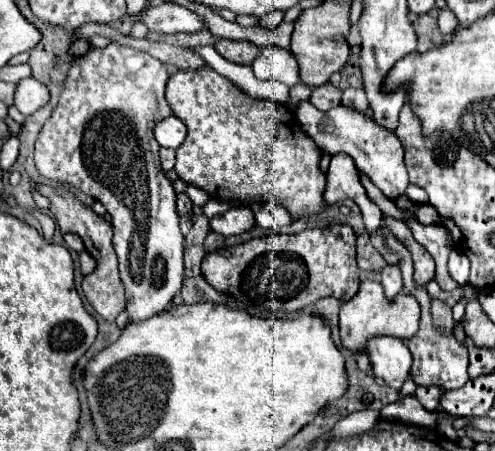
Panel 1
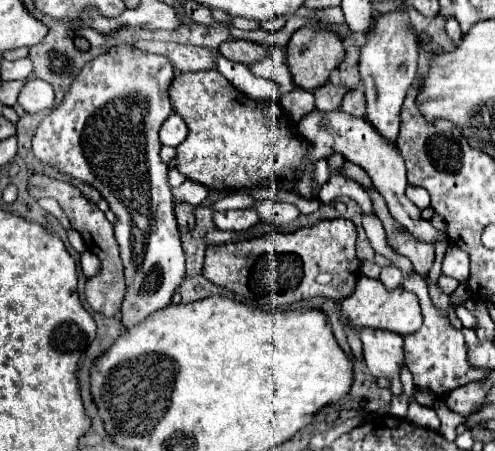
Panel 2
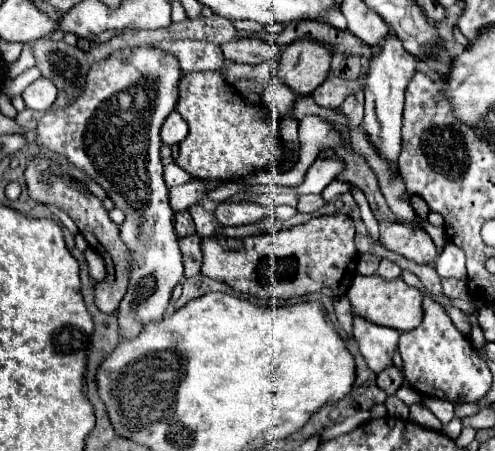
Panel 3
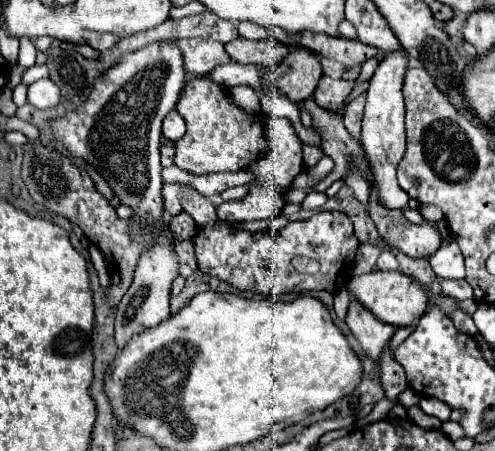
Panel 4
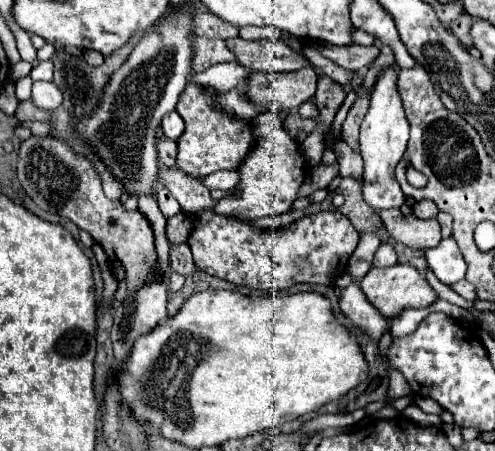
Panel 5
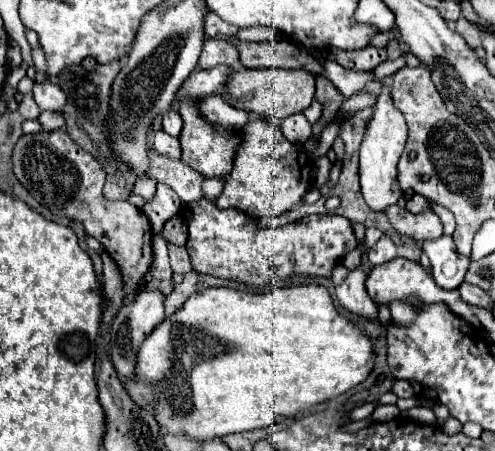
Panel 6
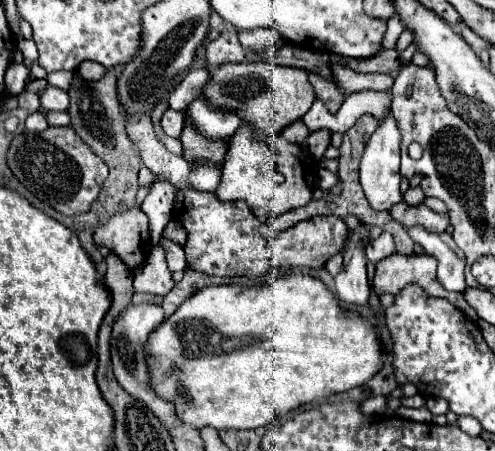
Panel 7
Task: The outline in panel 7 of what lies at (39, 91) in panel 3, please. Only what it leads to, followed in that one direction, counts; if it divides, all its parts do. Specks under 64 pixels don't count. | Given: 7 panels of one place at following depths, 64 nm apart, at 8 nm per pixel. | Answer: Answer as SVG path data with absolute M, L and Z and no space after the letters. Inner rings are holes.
M48 86L42 94L40 94L40 104L44 110L68 110L70 106L70 96L68 92L60 90L60 88L54 88L54 86Z

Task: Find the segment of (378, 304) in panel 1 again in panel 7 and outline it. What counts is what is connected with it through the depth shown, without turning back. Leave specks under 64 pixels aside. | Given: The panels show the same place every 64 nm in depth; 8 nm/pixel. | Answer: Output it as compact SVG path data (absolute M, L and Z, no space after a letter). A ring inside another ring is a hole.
M392 254L376 264L372 290L376 294L396 294L396 292L400 292L400 288L404 288L404 284L418 282L428 294L446 298L450 304L454 304L456 308L466 312L468 318L478 320L476 312L472 312L472 308L468 306L468 302L464 300L462 294L448 292L438 282L436 266L438 264L436 264L434 256L428 256L428 254L412 254L412 256Z

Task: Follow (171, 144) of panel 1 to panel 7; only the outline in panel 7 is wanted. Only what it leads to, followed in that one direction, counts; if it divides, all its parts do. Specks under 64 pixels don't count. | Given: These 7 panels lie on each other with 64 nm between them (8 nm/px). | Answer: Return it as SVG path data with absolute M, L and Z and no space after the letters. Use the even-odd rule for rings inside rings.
M168 108L168 110L164 112L162 120L160 120L160 126L162 126L162 130L164 130L164 134L166 134L166 136L180 138L182 128L184 128L184 114Z

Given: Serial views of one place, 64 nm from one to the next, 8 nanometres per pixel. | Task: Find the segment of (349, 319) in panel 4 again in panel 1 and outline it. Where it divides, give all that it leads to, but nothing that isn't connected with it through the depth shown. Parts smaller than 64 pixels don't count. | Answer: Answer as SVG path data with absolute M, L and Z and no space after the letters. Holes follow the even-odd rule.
M374 336L366 342L366 354L374 376L382 378L390 388L400 390L412 366L412 356L404 340L396 336Z

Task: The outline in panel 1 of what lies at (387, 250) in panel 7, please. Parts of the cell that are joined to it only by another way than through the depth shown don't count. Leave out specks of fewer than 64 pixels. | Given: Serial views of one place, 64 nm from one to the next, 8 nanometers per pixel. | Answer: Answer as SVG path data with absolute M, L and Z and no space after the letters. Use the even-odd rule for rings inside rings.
M384 226L384 234L386 234L386 244L390 250L402 254L402 264L400 268L398 266L386 266L382 268L382 280L380 284L384 286L384 292L388 298L394 298L396 294L400 294L402 290L410 292L422 306L422 318L420 318L420 330L406 340L408 344L408 350L412 354L412 368L410 368L410 374L414 378L414 382L418 386L438 386L442 390L454 390L454 388L460 388L464 386L470 376L468 376L468 352L466 352L466 346L456 340L454 336L444 336L444 334L438 334L434 322L432 322L432 314L430 314L430 296L428 296L428 290L420 284L414 282L414 272L412 272L412 260L408 256L408 250L396 242L396 238L390 234L390 230ZM402 270L402 274L400 274ZM404 282L404 286L402 286Z

